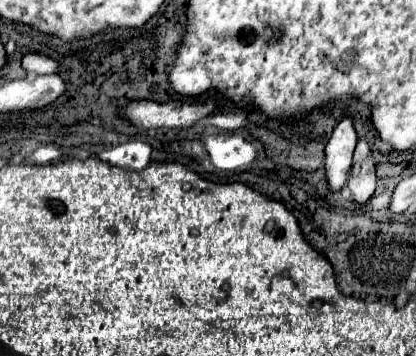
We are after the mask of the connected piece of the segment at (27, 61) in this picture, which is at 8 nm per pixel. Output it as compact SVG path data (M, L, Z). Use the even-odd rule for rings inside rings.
M25 54L21 58L21 66L23 70L27 72L33 72L33 74L49 74L49 72L57 72L59 64L47 56L39 56L39 54Z

